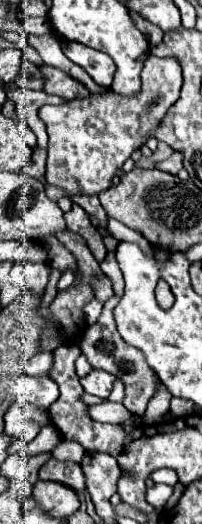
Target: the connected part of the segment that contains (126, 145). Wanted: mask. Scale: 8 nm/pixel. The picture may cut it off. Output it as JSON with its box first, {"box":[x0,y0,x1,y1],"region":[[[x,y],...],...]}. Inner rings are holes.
{"box":[39,56,183,196],"region":[[[149,56],[145,70],[141,72],[141,80],[141,94],[133,98],[109,92],[91,94],[83,100],[69,100],[61,106],[41,106],[39,118],[47,124],[49,130],[45,184],[79,196],[93,196],[111,188],[113,178],[121,170],[123,162],[135,148],[145,144],[147,136],[155,132],[169,106],[177,102],[183,84],[181,64],[177,58]],[[95,120],[99,120],[103,126],[91,126]]]}

